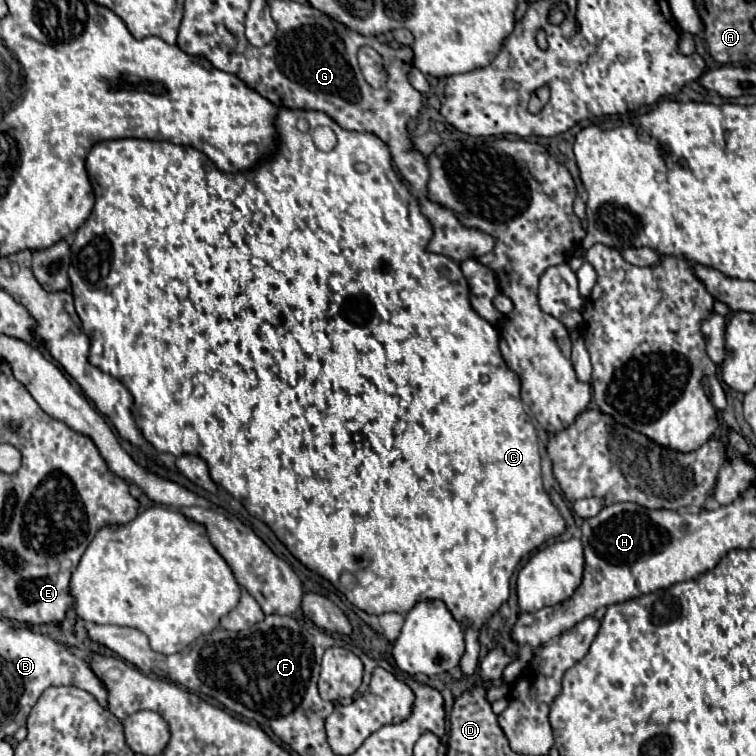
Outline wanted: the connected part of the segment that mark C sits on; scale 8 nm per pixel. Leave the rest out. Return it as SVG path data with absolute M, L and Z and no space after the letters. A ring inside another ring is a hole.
M282 109L278 113L276 119L276 129L278 129L278 151L262 161L258 167L250 169L250 171L242 171L242 173L222 173L216 169L216 165L212 165L212 161L202 161L202 155L198 155L196 149L192 147L184 147L184 145L174 145L168 141L148 141L148 139L110 139L110 141L102 141L96 143L92 147L92 151L88 153L86 159L86 171L88 177L92 181L94 187L94 195L96 195L96 205L92 209L92 215L86 219L86 223L76 231L76 239L72 243L72 265L68 269L68 277L72 283L72 291L74 291L74 303L76 303L76 313L84 325L86 335L90 337L92 345L90 345L90 363L94 367L98 367L100 371L116 377L134 397L134 415L136 415L136 423L144 435L144 439L160 453L172 453L176 457L180 455L198 455L202 457L208 467L210 467L210 475L214 479L216 485L222 485L234 499L238 499L246 511L254 517L258 517L260 521L268 523L268 527L274 531L274 535L288 547L288 551L302 563L306 565L310 571L322 575L324 579L328 579L338 591L342 591L346 595L346 599L370 613L370 615L382 615L386 611L396 611L406 615L418 601L424 599L442 599L446 603L446 607L452 611L456 621L466 621L470 623L470 629L466 631L466 653L460 661L460 669L462 675L472 675L478 669L480 644L478 639L478 631L480 627L500 609L500 605L508 599L510 593L510 577L516 569L516 565L520 563L520 559L524 555L528 555L532 549L540 547L546 539L556 537L560 533L564 533L566 525L562 515L558 513L558 509L552 505L548 493L542 487L542 475L540 475L540 449L538 449L538 435L536 435L536 427L532 423L532 419L526 415L522 403L520 403L520 381L518 377L506 367L502 355L499 350L499 330L488 323L482 317L478 317L474 313L474 309L470 307L470 291L468 285L462 277L460 265L446 257L446 255L436 255L436 253L428 253L426 245L432 239L432 227L430 221L422 215L418 201L412 197L412 193L408 191L408 187L402 183L402 179L394 173L392 169L392 157L390 151L386 147L386 143L382 143L382 139L378 139L374 133L368 131L346 131L342 127L338 127L338 123L334 119L330 119L330 115L326 115L324 111L304 111L304 109ZM304 119L308 123L308 131L300 131L298 129L298 121ZM320 125L330 127L336 133L336 147L332 151L320 151L314 141L312 141L312 131ZM354 163L366 163L368 171L366 173L358 173L354 169ZM342 571L350 571L358 583L354 589L344 589L340 585L340 573Z

